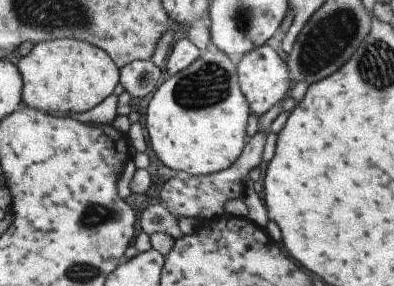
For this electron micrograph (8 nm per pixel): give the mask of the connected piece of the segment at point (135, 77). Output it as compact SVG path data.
M150 59L134 60L119 68L118 84L131 98L142 98L156 89L160 71Z

